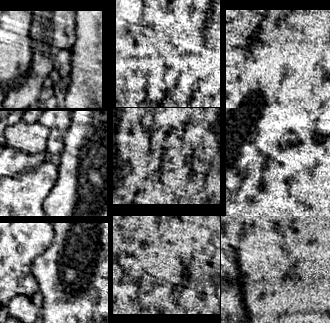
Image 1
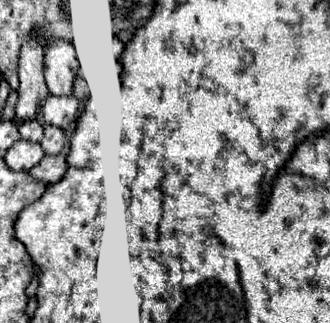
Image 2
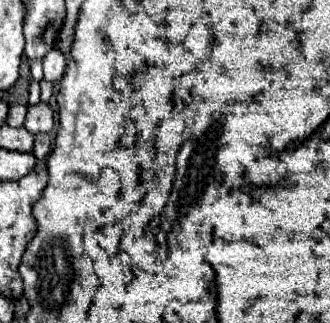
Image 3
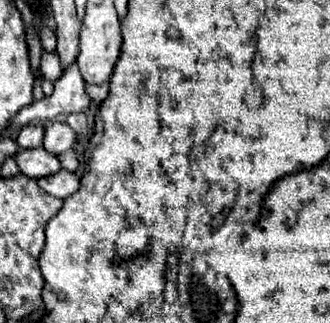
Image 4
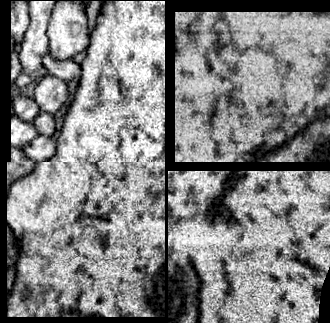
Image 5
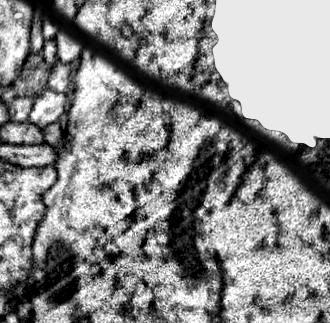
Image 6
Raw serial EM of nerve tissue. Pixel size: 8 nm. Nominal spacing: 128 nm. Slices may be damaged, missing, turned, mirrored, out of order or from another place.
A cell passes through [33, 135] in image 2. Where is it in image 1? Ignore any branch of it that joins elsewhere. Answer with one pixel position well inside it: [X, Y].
[56, 116]

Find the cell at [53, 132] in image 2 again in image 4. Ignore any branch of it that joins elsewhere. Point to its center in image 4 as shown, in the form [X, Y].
[70, 162]

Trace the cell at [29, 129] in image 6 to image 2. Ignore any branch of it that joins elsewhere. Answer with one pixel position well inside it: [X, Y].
[22, 157]

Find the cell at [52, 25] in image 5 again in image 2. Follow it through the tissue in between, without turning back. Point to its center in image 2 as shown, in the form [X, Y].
[61, 60]

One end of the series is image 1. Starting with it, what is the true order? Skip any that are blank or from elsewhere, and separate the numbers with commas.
1, 3, 6, 4, 5, 2

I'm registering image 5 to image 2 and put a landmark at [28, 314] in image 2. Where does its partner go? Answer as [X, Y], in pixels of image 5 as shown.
[11, 287]

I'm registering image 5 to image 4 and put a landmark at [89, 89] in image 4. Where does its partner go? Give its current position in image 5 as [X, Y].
[61, 55]

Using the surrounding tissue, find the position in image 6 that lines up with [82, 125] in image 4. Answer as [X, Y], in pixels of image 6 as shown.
[71, 94]

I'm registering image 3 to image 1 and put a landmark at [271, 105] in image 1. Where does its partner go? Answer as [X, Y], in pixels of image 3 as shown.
[247, 103]

